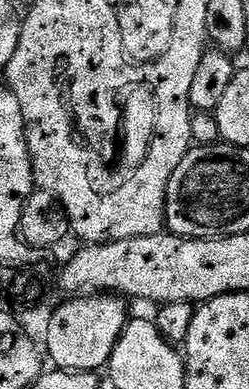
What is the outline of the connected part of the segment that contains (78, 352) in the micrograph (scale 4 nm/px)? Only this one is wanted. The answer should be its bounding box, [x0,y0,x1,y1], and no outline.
[46,293,129,371]

